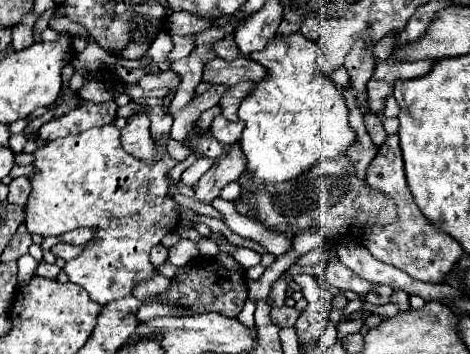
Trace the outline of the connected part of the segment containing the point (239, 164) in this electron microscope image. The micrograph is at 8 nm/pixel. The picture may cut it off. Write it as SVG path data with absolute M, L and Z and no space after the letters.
M235 143L229 151L229 155L225 155L217 165L213 165L195 185L195 195L193 199L197 203L211 203L213 199L219 197L221 189L231 183L237 181L241 177L241 173L245 171L245 159L243 159L243 151L239 147L239 143Z

